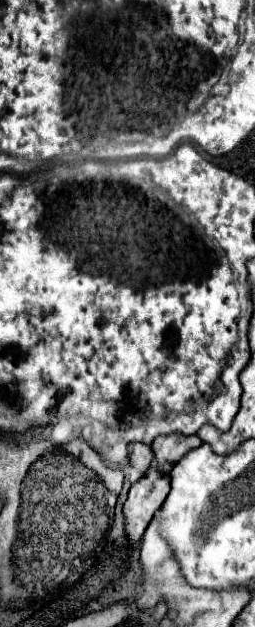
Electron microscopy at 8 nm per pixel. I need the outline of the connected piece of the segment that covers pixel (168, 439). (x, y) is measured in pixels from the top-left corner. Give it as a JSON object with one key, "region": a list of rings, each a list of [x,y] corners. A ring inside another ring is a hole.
{"region":[[[172,433],[172,435],[160,435],[152,441],[152,449],[154,449],[154,457],[156,457],[156,465],[160,471],[170,471],[188,451],[184,447],[176,447],[180,441],[180,433]]]}

